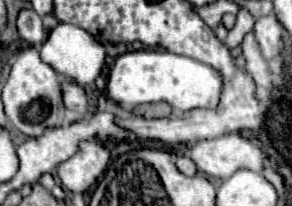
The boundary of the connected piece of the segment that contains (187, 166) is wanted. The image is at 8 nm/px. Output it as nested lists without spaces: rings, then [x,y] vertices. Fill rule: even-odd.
[[[182,155],[182,157],[176,159],[176,167],[178,167],[178,171],[184,173],[184,175],[194,175],[194,173],[198,171],[196,165],[194,165],[194,161],[192,161],[190,157],[186,157],[186,155]]]

